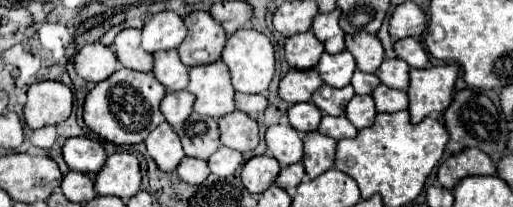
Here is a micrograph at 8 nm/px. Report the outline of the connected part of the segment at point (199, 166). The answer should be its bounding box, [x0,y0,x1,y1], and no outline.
[177,157,209,185]

